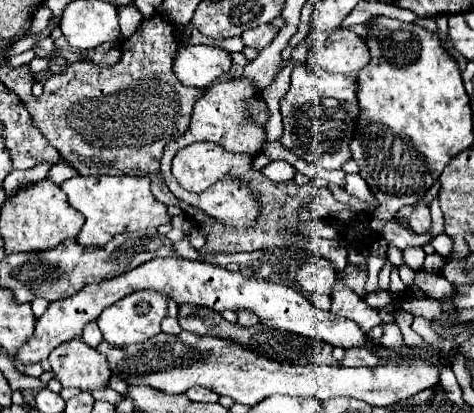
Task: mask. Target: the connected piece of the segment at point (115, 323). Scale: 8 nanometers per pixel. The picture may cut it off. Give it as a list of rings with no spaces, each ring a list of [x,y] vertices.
[[[139,290],[139,292],[133,292],[125,298],[121,298],[119,302],[111,304],[109,308],[105,308],[101,312],[101,316],[97,318],[97,324],[101,328],[105,342],[109,342],[111,346],[123,348],[129,344],[145,342],[145,340],[153,338],[155,334],[159,334],[161,332],[159,324],[165,316],[167,316],[167,298],[159,292],[153,292],[153,290]]]

